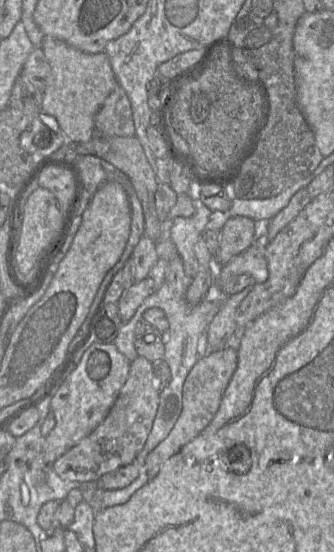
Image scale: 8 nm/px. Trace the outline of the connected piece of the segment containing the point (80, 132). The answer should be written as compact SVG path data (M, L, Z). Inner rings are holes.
M49 36L43 38L41 48L51 67L50 83L43 93L41 112L56 118L68 141L74 144L90 141L97 134L95 115L118 85L107 54L104 51L86 53Z

